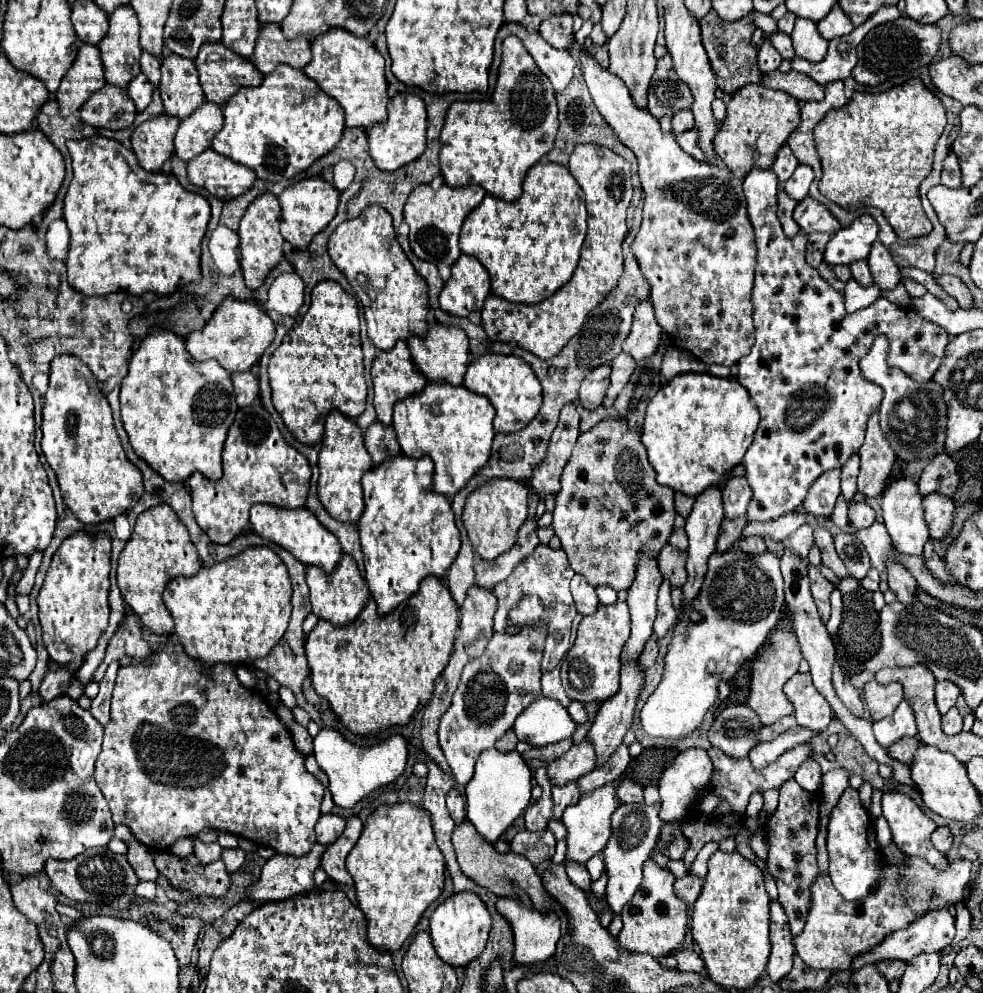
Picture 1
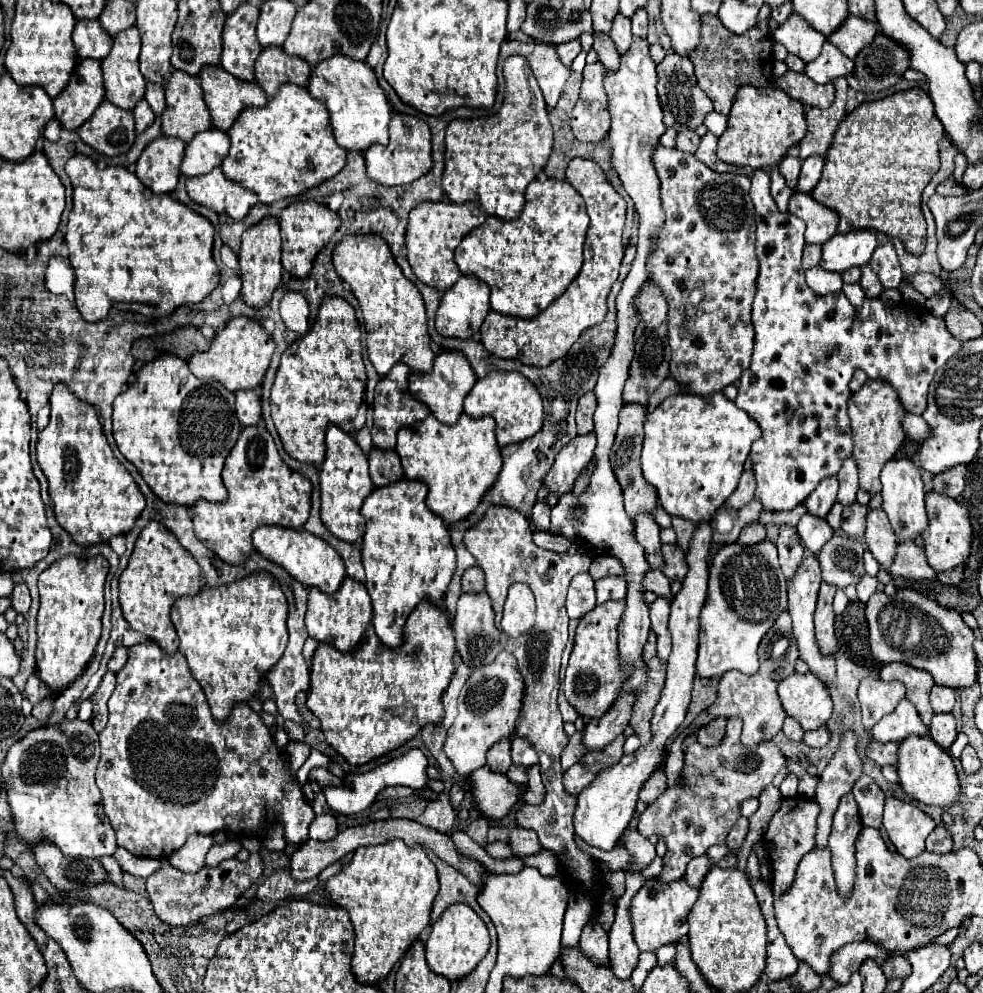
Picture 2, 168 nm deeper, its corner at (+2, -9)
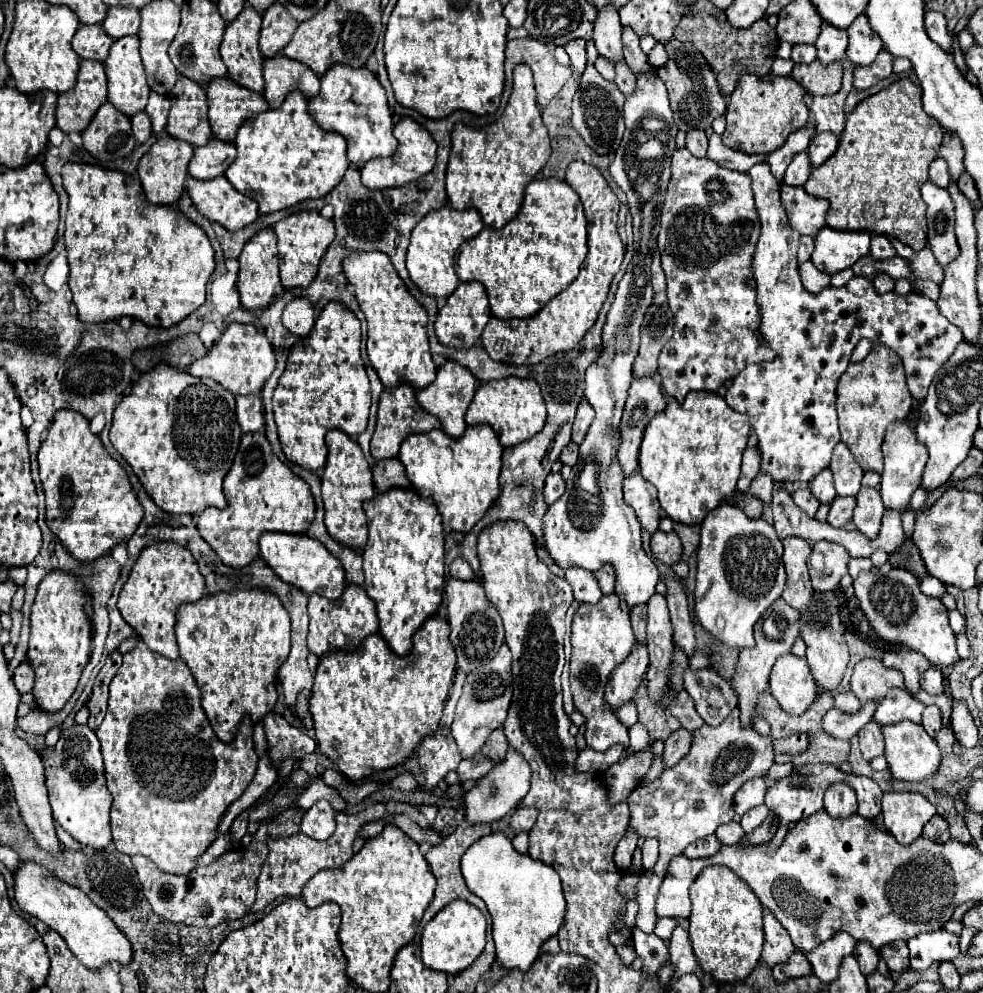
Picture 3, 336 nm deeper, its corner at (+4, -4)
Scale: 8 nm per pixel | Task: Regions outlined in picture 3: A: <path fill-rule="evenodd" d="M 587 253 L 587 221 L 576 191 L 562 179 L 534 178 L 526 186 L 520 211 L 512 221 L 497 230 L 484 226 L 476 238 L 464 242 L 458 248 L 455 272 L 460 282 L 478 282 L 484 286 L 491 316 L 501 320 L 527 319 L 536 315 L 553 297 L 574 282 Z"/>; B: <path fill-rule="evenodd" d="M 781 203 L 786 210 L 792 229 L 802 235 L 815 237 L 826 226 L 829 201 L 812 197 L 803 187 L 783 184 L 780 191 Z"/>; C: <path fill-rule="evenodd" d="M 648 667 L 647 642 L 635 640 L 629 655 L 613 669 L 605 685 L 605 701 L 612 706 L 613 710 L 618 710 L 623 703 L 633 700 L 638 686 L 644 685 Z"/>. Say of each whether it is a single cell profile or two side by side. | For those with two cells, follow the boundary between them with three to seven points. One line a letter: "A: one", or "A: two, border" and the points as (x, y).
A: one
B: one
C: one

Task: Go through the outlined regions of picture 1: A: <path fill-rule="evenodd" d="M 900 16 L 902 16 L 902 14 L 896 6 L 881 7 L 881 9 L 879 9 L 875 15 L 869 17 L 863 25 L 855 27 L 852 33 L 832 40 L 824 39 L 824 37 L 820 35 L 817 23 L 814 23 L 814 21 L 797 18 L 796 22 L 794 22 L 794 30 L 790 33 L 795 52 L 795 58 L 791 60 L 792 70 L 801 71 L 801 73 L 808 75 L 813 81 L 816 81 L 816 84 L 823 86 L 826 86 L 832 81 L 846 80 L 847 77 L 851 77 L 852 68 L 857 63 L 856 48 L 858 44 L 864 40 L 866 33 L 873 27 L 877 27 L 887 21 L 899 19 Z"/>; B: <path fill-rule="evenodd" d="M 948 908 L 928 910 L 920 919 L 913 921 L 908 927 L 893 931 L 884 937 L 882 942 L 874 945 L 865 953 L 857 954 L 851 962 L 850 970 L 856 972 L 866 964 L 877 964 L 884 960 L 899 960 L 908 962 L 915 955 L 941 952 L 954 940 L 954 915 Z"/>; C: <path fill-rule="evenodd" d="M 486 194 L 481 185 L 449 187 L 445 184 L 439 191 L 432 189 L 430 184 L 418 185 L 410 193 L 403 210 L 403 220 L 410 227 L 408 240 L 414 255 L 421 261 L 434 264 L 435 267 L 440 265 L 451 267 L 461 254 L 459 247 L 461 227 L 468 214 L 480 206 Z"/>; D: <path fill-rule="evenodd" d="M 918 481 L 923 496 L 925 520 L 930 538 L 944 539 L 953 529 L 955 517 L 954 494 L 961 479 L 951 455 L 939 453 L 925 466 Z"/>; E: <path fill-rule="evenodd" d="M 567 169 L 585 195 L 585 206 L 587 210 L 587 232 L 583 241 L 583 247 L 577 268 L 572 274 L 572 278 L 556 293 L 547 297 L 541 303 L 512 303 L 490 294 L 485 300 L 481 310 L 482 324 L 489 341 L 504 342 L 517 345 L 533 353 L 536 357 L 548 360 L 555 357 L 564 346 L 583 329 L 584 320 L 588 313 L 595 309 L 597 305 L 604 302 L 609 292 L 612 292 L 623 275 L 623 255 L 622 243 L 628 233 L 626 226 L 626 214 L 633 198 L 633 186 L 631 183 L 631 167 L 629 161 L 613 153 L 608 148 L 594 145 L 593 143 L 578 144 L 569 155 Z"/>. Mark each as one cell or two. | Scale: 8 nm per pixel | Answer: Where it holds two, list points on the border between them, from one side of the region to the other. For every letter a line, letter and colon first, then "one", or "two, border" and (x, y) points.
A: two, border (829, 40), (827, 42), (827, 51), (821, 60), (805, 60), (800, 56), (795, 56)
B: one
C: one
D: two, border (923, 496), (936, 491), (949, 495), (952, 498)
E: one

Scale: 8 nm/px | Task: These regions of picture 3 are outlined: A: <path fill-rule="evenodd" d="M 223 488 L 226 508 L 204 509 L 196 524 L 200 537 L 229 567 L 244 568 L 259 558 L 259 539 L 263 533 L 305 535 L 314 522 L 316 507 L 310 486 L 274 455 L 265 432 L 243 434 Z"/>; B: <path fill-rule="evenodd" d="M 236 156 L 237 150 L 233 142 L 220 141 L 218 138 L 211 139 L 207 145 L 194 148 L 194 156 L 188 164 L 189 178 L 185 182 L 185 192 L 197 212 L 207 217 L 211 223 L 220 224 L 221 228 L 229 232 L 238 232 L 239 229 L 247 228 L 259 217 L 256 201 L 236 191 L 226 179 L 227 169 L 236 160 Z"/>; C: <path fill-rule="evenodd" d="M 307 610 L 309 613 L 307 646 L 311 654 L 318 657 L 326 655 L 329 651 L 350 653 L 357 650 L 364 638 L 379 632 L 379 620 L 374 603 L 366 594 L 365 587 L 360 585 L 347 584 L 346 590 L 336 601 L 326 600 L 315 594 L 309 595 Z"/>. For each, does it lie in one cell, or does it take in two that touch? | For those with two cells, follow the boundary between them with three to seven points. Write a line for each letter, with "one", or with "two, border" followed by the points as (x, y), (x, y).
A: one
B: two, border (189, 176), (191, 175), (196, 179), (202, 180), (220, 175), (224, 176)
C: one

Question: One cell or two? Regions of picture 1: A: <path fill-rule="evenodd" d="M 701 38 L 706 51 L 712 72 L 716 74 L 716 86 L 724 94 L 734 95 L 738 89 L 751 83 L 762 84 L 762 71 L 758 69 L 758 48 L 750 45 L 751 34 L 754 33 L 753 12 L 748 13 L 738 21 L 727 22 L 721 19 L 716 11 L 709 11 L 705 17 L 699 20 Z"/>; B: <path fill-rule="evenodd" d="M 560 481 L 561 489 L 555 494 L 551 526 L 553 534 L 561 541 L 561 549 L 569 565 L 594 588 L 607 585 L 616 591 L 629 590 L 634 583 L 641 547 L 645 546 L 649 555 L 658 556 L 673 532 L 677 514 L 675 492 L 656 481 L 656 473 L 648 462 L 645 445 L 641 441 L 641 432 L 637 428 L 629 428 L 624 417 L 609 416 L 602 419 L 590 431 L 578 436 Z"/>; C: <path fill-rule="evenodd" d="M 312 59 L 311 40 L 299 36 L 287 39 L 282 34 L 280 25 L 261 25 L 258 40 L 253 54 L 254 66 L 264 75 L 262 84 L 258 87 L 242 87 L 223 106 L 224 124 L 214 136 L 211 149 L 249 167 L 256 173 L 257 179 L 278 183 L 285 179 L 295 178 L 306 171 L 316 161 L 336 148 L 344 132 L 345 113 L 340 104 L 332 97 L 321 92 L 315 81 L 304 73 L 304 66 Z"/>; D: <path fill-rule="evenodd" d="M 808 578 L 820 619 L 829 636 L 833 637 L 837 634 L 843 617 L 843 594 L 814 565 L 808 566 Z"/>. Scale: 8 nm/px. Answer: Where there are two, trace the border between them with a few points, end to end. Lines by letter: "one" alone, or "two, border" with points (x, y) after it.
A: one
B: one
C: two, border (302, 70), (289, 64), (280, 63), (265, 76)
D: two, border (835, 587), (829, 597), (830, 613), (826, 624)

